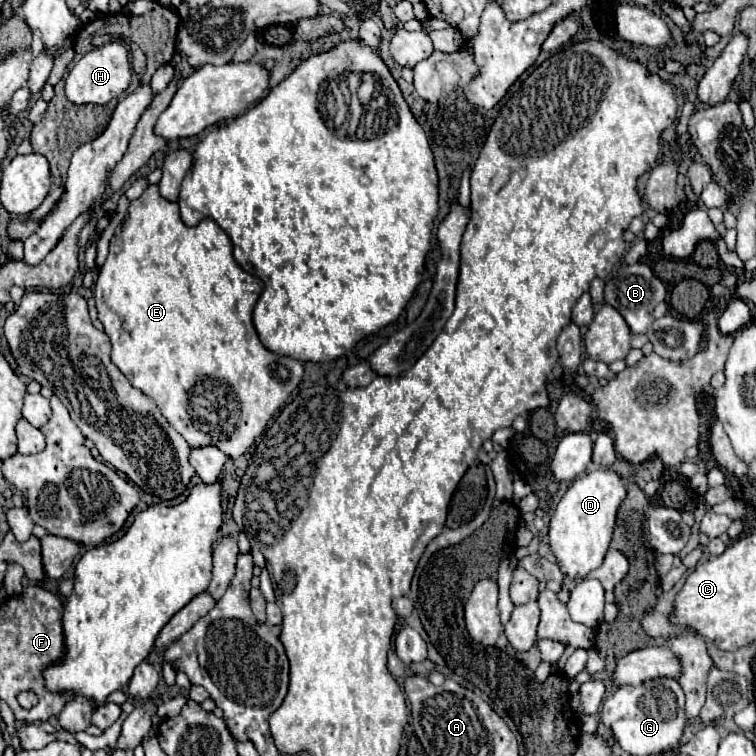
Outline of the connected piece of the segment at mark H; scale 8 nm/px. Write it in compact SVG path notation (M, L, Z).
M114 40L82 56L66 78L64 90L68 100L74 104L108 104L112 98L118 98L131 83L132 69L128 55L127 47Z

